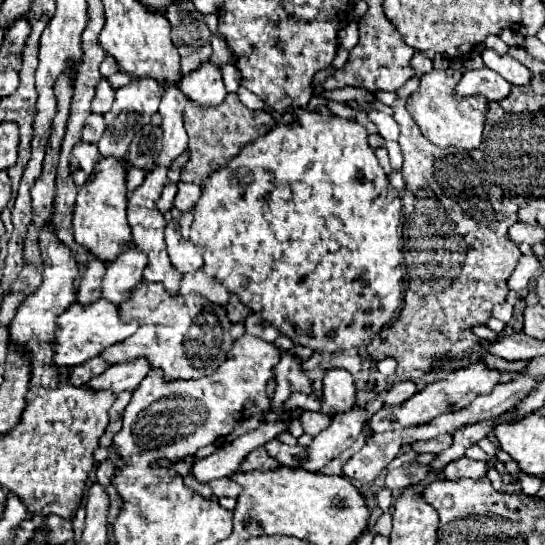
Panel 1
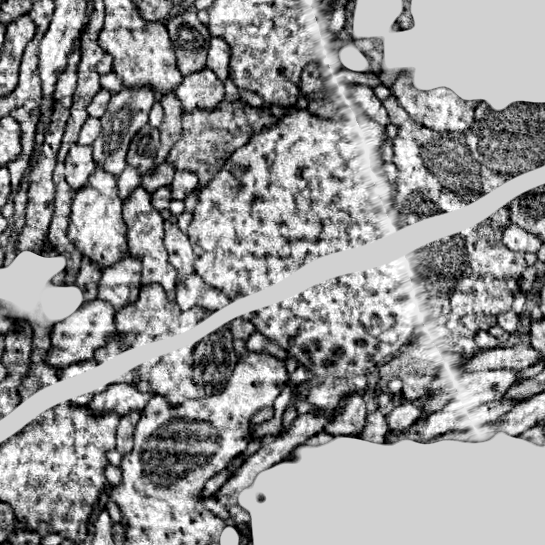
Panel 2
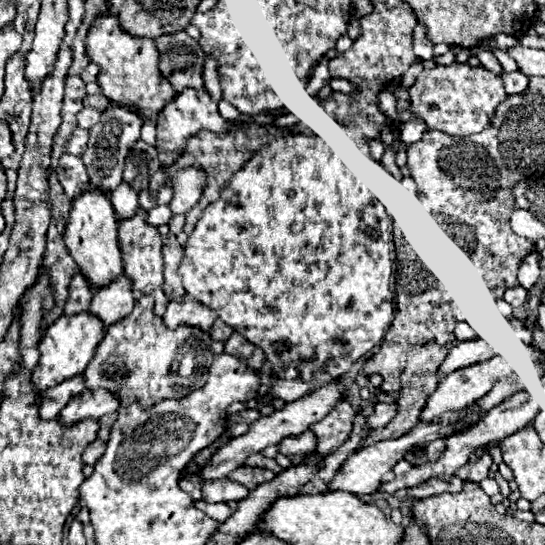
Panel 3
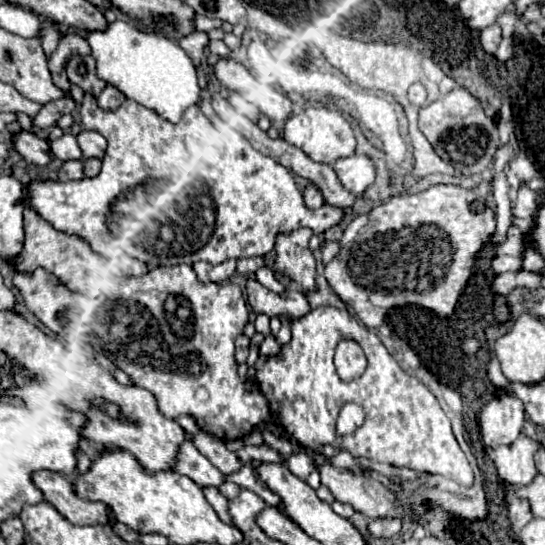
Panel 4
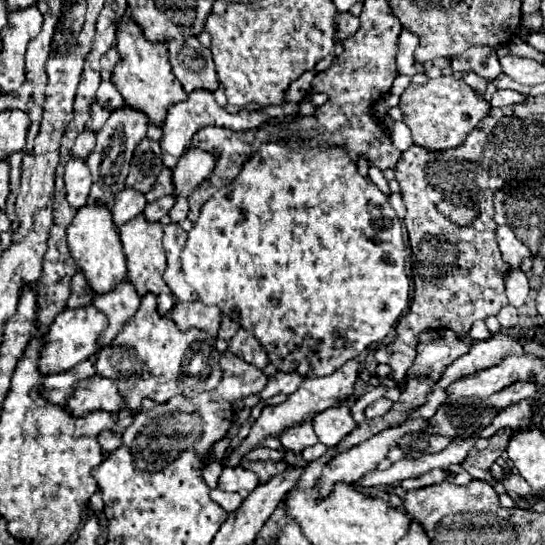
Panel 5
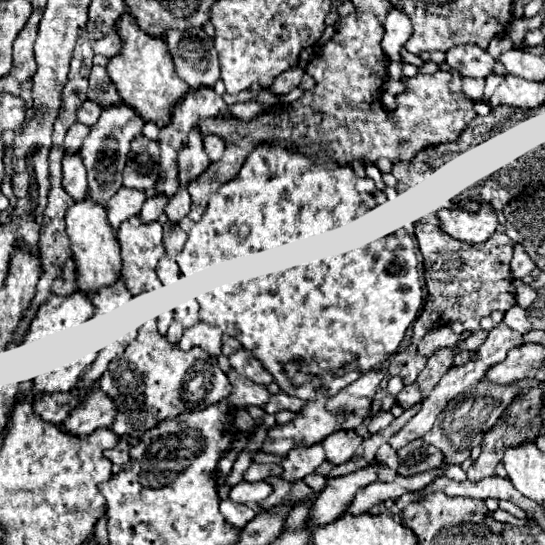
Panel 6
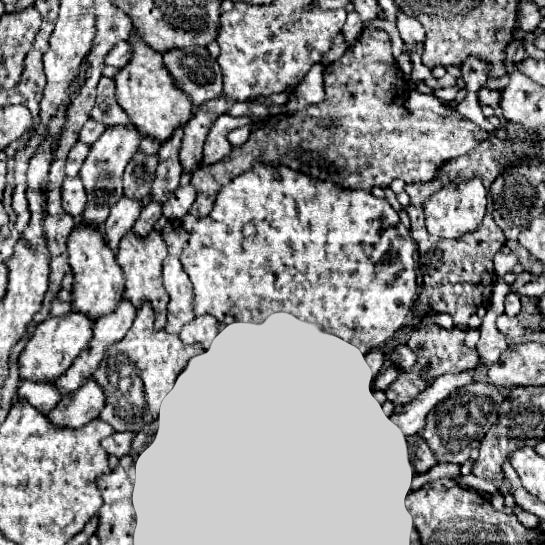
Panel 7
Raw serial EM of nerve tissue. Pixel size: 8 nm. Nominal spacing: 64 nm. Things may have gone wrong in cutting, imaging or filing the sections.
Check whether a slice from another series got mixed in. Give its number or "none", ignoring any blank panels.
4

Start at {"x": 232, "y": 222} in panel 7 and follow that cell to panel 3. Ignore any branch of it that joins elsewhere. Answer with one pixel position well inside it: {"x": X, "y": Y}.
{"x": 295, "y": 254}

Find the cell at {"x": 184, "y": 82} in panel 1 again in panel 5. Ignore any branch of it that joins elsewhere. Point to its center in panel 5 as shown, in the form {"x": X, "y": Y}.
{"x": 200, "y": 110}

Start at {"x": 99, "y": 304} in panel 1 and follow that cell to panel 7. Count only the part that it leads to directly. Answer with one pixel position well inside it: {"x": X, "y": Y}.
{"x": 53, "y": 346}

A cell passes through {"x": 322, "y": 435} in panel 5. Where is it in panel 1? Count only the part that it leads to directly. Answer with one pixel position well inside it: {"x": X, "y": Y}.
{"x": 339, "y": 388}

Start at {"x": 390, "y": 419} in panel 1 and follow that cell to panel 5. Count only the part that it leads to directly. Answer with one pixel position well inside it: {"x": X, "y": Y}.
{"x": 528, "y": 368}

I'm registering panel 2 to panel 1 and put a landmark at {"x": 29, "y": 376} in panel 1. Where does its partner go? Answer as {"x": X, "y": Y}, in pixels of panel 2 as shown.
{"x": 28, "y": 374}

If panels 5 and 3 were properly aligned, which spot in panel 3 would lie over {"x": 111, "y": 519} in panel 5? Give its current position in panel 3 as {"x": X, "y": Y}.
{"x": 96, "y": 536}

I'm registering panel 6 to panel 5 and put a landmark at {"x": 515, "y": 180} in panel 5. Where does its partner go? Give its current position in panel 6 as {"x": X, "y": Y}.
{"x": 528, "y": 197}

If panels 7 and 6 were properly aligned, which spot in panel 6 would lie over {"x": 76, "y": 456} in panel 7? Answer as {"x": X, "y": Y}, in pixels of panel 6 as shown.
{"x": 80, "y": 469}

